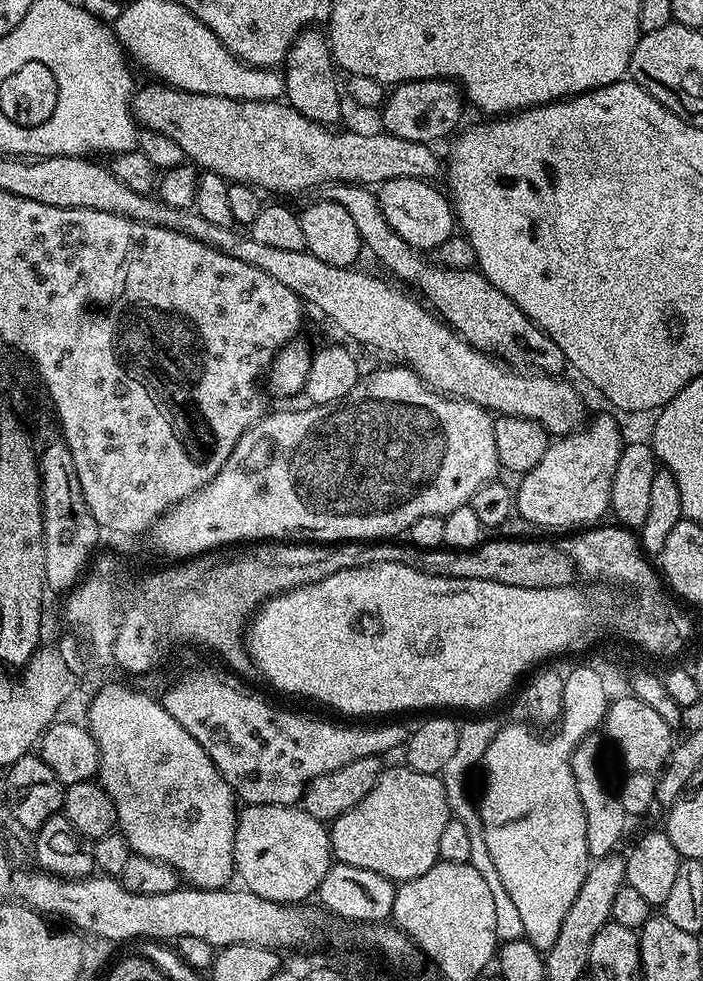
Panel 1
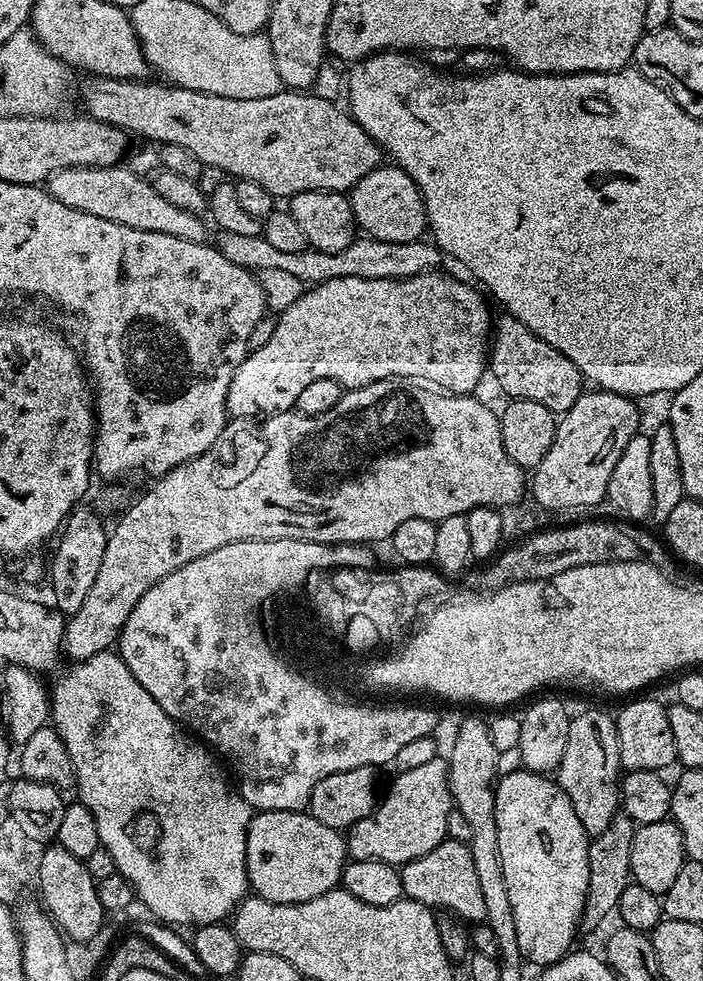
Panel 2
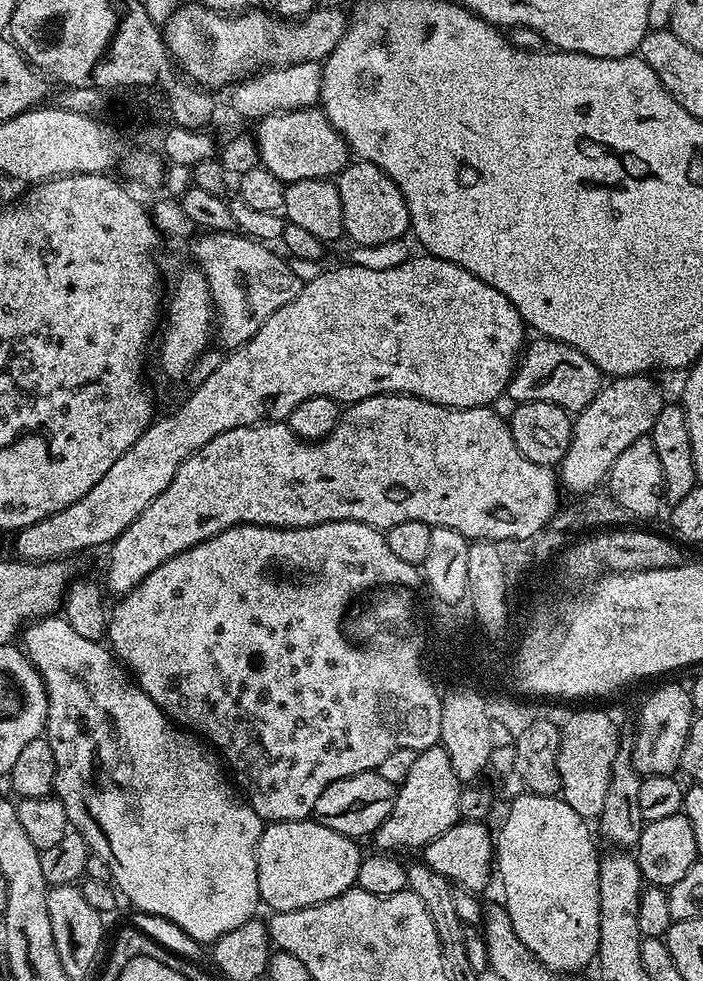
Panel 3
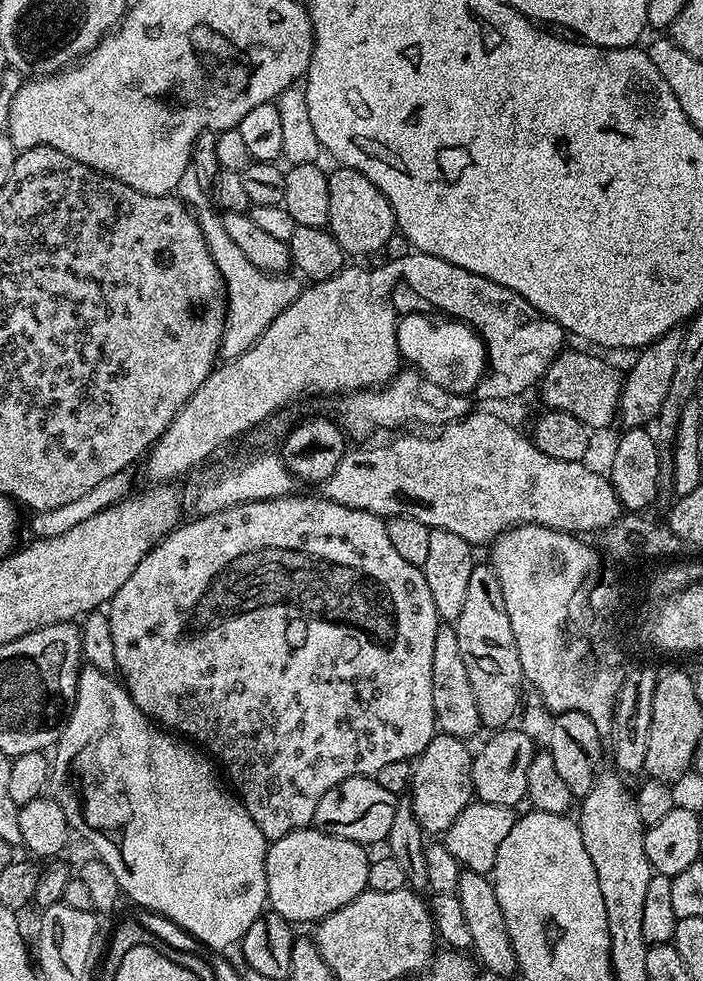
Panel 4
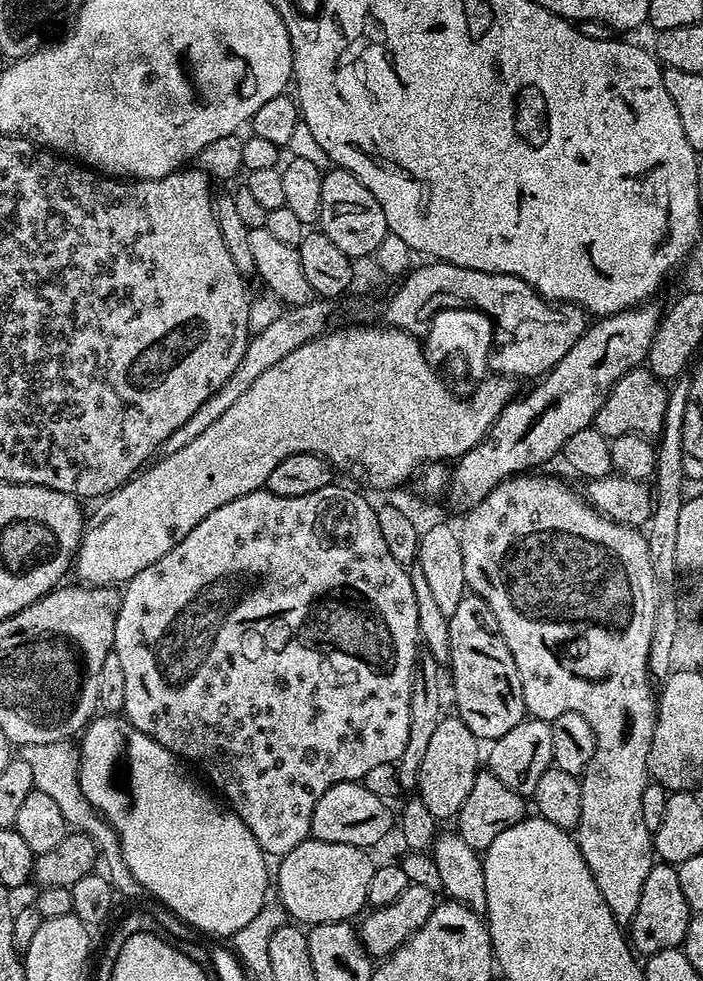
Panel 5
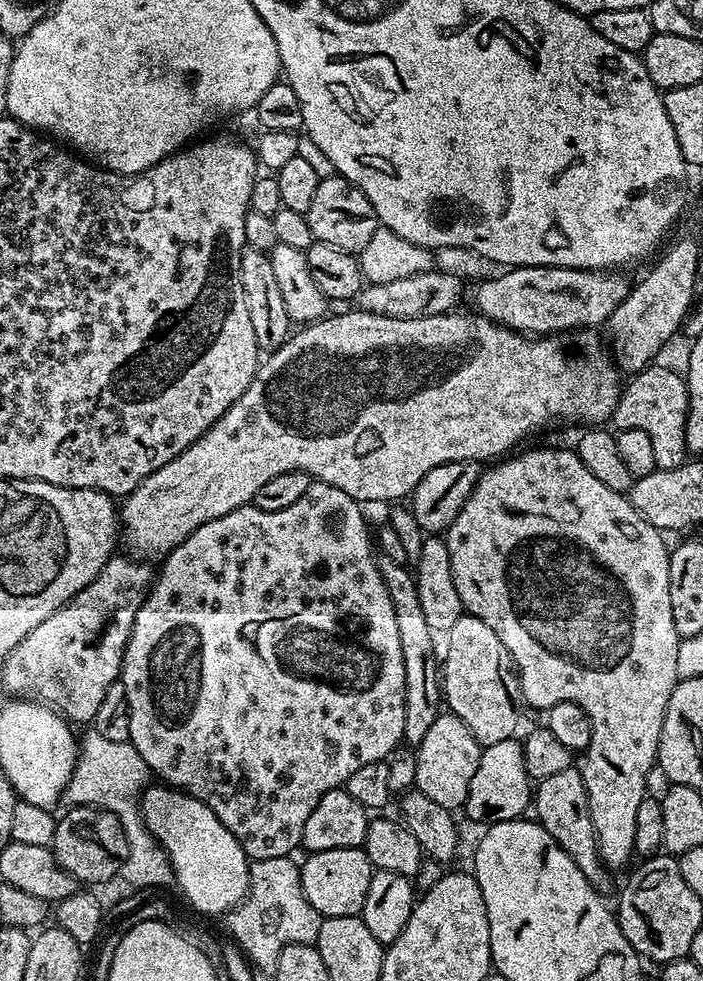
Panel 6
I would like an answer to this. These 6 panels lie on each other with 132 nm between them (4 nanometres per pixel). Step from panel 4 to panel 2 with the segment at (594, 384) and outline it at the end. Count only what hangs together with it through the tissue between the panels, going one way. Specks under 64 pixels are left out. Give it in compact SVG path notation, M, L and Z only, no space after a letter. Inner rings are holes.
M507 314L501 315L495 321L494 335L490 340L490 376L496 379L496 384L505 392L505 397L513 400L529 400L530 402L542 402L546 410L557 414L563 414L578 402L578 398L586 391L584 376L554 346L542 342L518 318Z

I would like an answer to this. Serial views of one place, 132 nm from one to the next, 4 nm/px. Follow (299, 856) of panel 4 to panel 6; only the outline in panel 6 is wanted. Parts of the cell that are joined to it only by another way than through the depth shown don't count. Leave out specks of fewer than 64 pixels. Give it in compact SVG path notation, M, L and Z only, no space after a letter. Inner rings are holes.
M363 848L322 850L311 853L308 861L300 864L300 885L306 894L306 902L318 910L320 917L360 916L364 911L366 890L370 890L373 874L372 863Z

